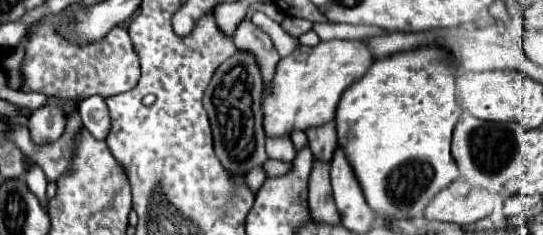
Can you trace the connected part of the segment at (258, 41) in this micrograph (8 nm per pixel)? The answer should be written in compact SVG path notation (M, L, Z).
M243 19L237 25L233 39L235 39L237 49L251 49L251 53L259 57L259 65L263 69L263 79L265 79L265 89L267 89L267 83L271 81L275 73L275 65L279 63L279 53L273 47L271 37L265 31L261 31L251 19Z

